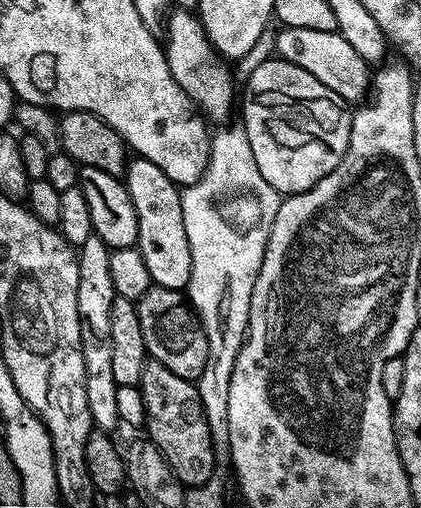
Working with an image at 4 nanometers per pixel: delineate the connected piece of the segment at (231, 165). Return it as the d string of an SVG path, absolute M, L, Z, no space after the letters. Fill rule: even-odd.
M229 123L218 129L221 130L211 137L209 162L203 175L193 185L181 189L181 202L183 228L187 230L187 243L191 247L187 300L207 335L207 359L195 384L209 421L213 448L225 451L229 447L227 387L235 359L249 332L251 291L263 263L269 228L275 223L283 197L263 179L259 167L255 167L245 126Z

